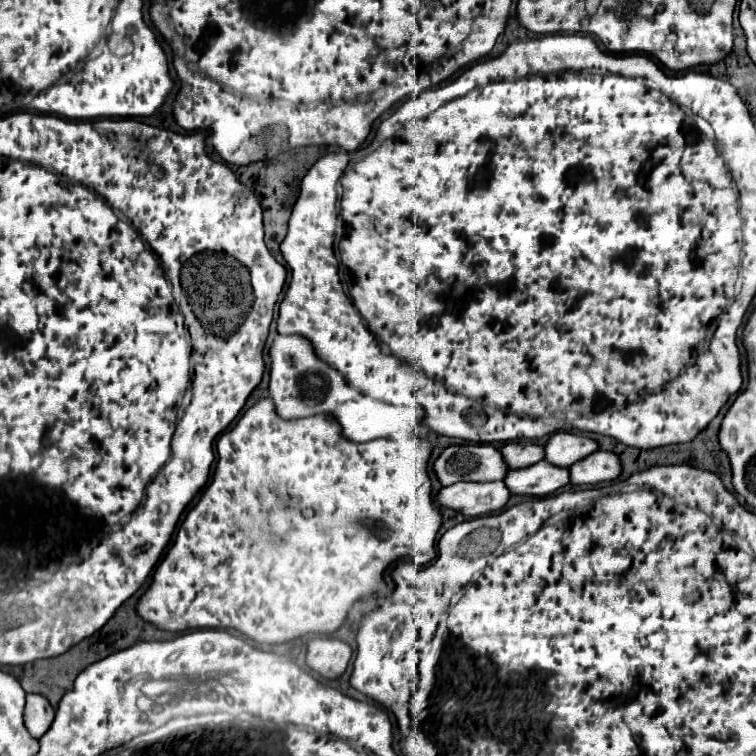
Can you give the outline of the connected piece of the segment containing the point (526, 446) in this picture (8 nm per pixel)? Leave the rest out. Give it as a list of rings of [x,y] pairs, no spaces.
[[[509,442],[501,448],[501,454],[505,456],[505,462],[511,466],[511,470],[515,470],[515,468],[533,466],[539,460],[543,460],[545,448],[543,444],[535,442]]]

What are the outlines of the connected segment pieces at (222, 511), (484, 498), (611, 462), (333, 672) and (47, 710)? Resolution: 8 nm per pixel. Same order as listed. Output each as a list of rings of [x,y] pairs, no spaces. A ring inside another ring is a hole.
[[[263,398],[257,404],[253,404],[231,430],[221,434],[221,438],[217,442],[217,452],[219,452],[219,460],[217,460],[213,480],[207,484],[207,488],[203,490],[203,496],[197,500],[197,504],[183,518],[181,526],[175,532],[173,544],[169,546],[165,558],[157,566],[149,588],[145,590],[145,594],[139,598],[139,602],[135,606],[137,616],[141,616],[145,622],[153,624],[159,630],[183,632],[187,628],[197,628],[197,626],[199,628],[231,628],[231,630],[241,632],[243,636],[247,636],[249,640],[253,640],[257,644],[269,644],[269,646],[285,644],[285,642],[291,642],[291,640],[295,640],[299,636],[307,636],[307,634],[333,634],[345,624],[347,614],[355,602],[369,598],[369,596],[383,594],[387,590],[383,572],[389,568],[389,564],[393,564],[401,558],[411,558],[417,566],[425,566],[435,558],[435,538],[437,538],[443,518],[441,518],[439,508],[433,502],[431,478],[427,472],[433,444],[419,436],[417,436],[415,446],[399,444],[399,442],[387,440],[387,438],[377,438],[371,442],[357,444],[357,442],[347,440],[341,434],[339,422],[333,420],[333,416],[329,416],[329,414],[325,414],[325,416],[317,414],[317,416],[309,416],[309,418],[301,418],[301,420],[281,420],[281,416],[275,412],[273,400]],[[275,490],[287,492],[291,496],[299,496],[303,506],[307,508],[307,512],[297,512],[297,510],[283,512],[289,507],[294,507],[294,504],[289,504],[291,499],[285,494],[281,506],[279,506],[279,500],[275,498]],[[281,520],[289,522],[285,532],[275,530],[275,524]]]
[[[457,482],[441,488],[435,502],[473,518],[501,510],[509,502],[509,496],[511,492],[505,482]]]
[[[595,452],[589,454],[585,460],[579,460],[569,468],[571,472],[571,482],[573,484],[601,484],[601,482],[611,482],[617,480],[621,474],[621,460],[613,452]]]
[[[315,636],[307,646],[307,666],[323,678],[335,680],[347,670],[351,654],[353,650],[349,648],[349,644],[337,638]]]
[[[27,694],[23,720],[25,720],[25,726],[27,726],[27,730],[33,738],[43,736],[49,730],[53,718],[55,718],[55,710],[53,710],[53,706],[49,704],[49,700],[45,696]]]

